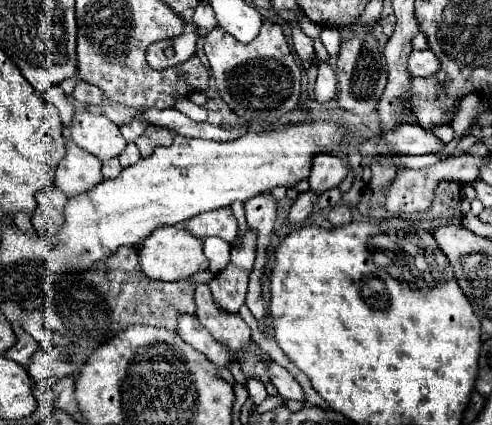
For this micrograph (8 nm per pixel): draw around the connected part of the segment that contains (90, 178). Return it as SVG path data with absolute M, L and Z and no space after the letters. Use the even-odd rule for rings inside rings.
M68 141L68 153L56 171L56 187L64 191L68 199L88 193L104 179L100 167L102 163L94 155Z

